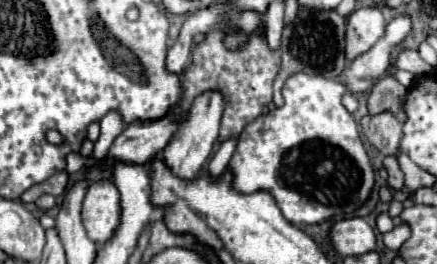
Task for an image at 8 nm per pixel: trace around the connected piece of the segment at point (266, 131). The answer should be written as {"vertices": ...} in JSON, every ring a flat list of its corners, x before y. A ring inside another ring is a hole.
{"vertices":[[305,72,289,76,283,86,285,104,277,110,267,112,265,116,259,116,239,136,237,150,227,166,235,174,235,190,243,194,255,190,271,192,283,216,297,226,321,224,331,218,345,218,347,214,359,210,371,198,375,172,359,138,357,122,341,104,345,92,347,88,341,80,329,80]]}

